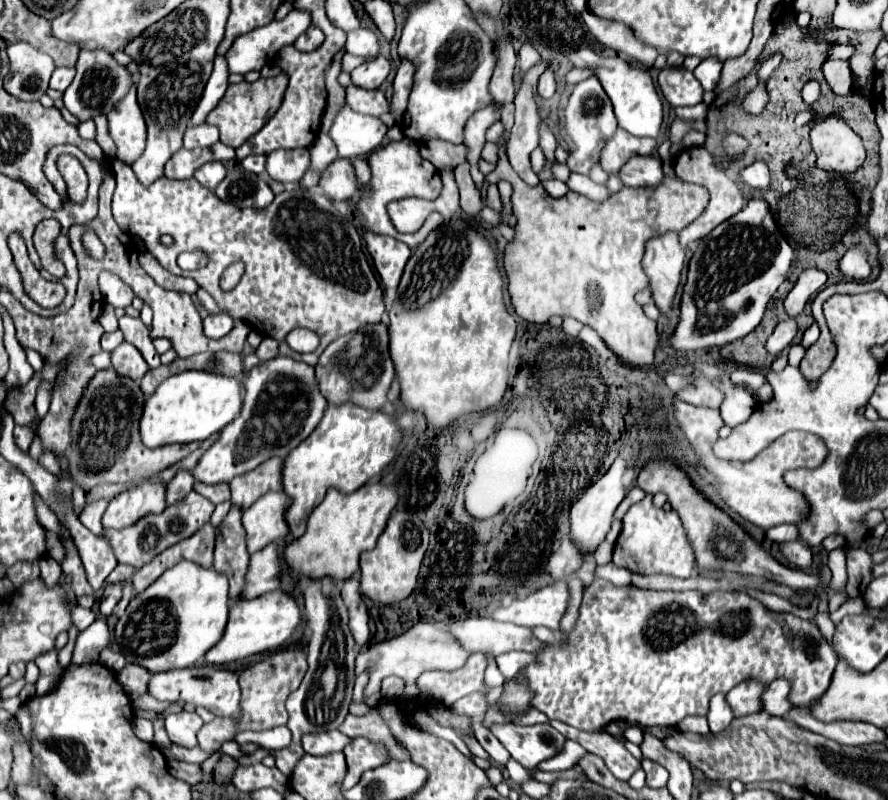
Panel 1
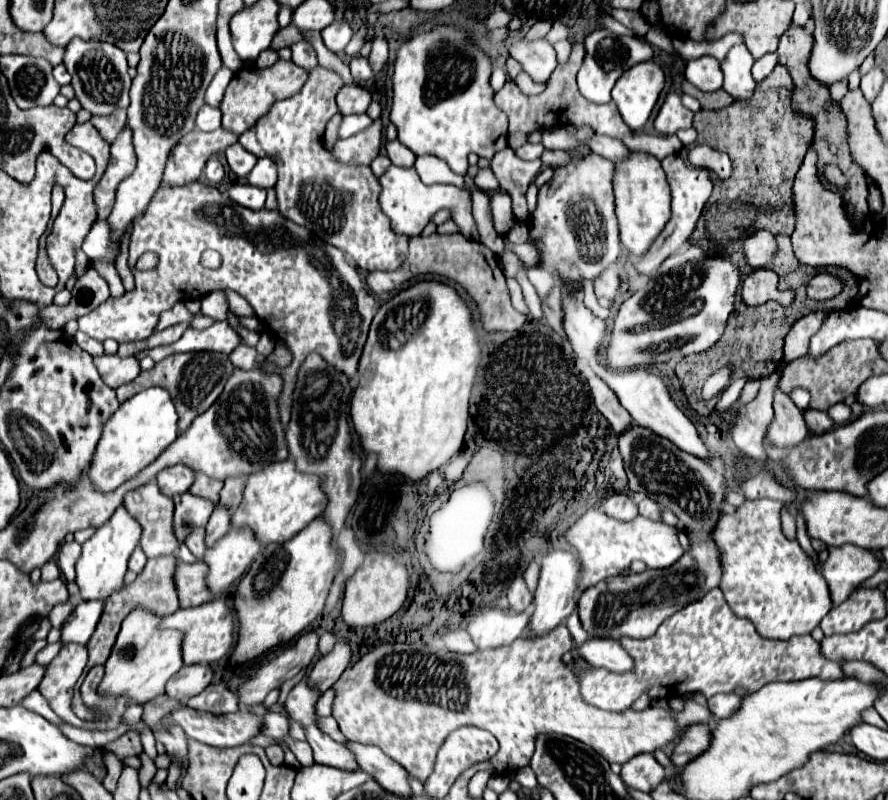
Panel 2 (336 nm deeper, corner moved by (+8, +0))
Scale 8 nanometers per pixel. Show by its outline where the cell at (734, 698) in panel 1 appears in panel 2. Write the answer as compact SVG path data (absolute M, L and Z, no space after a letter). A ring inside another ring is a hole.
M704 724L690 726L682 734L682 740L674 748L674 752L670 754L670 760L674 766L682 768L682 766L686 766L686 762L690 762L698 754L702 754L708 746L710 746L710 728Z

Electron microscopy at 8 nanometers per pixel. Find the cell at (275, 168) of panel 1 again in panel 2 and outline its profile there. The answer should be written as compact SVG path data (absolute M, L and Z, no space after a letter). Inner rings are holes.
M260 158L252 172L248 174L248 184L260 186L264 190L274 188L276 184L276 164L270 158Z

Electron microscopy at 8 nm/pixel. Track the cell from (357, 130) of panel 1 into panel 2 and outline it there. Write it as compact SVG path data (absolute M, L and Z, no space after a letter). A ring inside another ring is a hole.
M352 114L352 116L344 116L342 126L340 126L340 138L350 138L356 132L368 128L372 124L372 120L368 118L368 114Z

